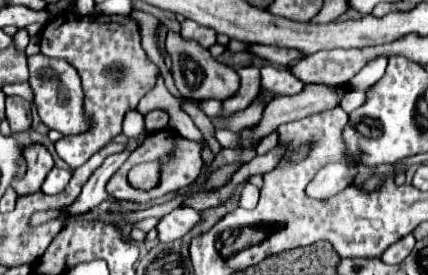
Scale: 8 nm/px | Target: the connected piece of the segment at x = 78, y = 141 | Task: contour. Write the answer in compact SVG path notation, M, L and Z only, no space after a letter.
M80 16L52 18L40 34L40 52L52 58L64 58L74 66L82 78L84 106L94 124L88 134L64 136L56 142L58 156L70 166L82 166L92 154L106 146L114 136L122 132L124 114L134 110L140 98L156 84L158 68L146 56L140 46L140 30L132 16L90 16L88 26L80 26Z

